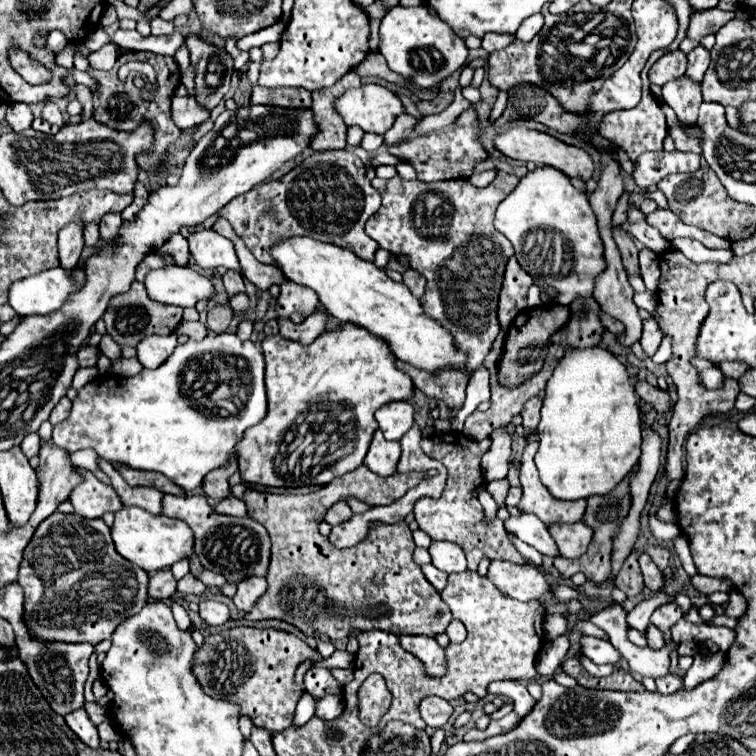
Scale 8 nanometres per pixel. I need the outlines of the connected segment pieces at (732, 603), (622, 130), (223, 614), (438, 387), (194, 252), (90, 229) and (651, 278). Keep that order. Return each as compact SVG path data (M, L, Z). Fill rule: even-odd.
M733 590L731 598L729 598L729 604L725 608L725 614L729 614L729 616L741 616L745 610L747 610L747 600L743 598L743 594L739 590Z
M661 50L659 54L653 54L653 56L649 58L649 62L645 64L645 68L643 68L643 74L641 74L641 76L643 76L643 98L641 98L641 102L639 102L635 108L631 108L631 110L621 110L621 112L611 112L611 114L607 114L607 116L603 118L603 124L601 124L601 134L603 134L605 138L613 140L619 148L623 148L633 162L635 162L635 158L641 156L643 152L663 150L663 140L665 140L665 136L667 136L665 114L663 114L661 106L659 106L659 98L649 90L647 72L649 72L649 68L651 68L665 52L667 52L667 50Z
M201 600L199 602L199 614L209 626L221 626L231 618L227 604L217 602L217 600Z
M397 360L397 368L411 376L415 388L419 388L429 398L445 402L449 408L461 408L465 402L465 388L469 382L469 376L463 372L447 370L439 376L431 376L427 372L419 372L417 368L405 366L401 360Z
M201 230L189 236L191 256L201 268L219 268L225 266L229 270L239 272L239 260L233 248L233 242L219 236L215 230Z
M89 222L85 228L85 246L97 246L99 244L99 226L97 222Z
M643 248L639 254L639 268L641 268L641 278L645 282L645 288L655 292L655 284L659 278L659 266L657 266L657 254Z

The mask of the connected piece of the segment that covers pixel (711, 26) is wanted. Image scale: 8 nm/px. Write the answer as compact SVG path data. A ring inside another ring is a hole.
M713 8L711 12L693 12L687 38L701 40L707 34L717 34L717 30L731 22L735 18L735 12L723 12L721 8Z

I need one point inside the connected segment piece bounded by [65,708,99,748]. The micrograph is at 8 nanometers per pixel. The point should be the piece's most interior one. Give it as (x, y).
(78, 721)

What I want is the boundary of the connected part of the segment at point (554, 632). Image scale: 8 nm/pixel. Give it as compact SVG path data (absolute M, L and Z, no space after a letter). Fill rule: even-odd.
M561 614L547 615L544 622L544 631L549 641L553 641L557 636L561 636L566 632L568 621Z

